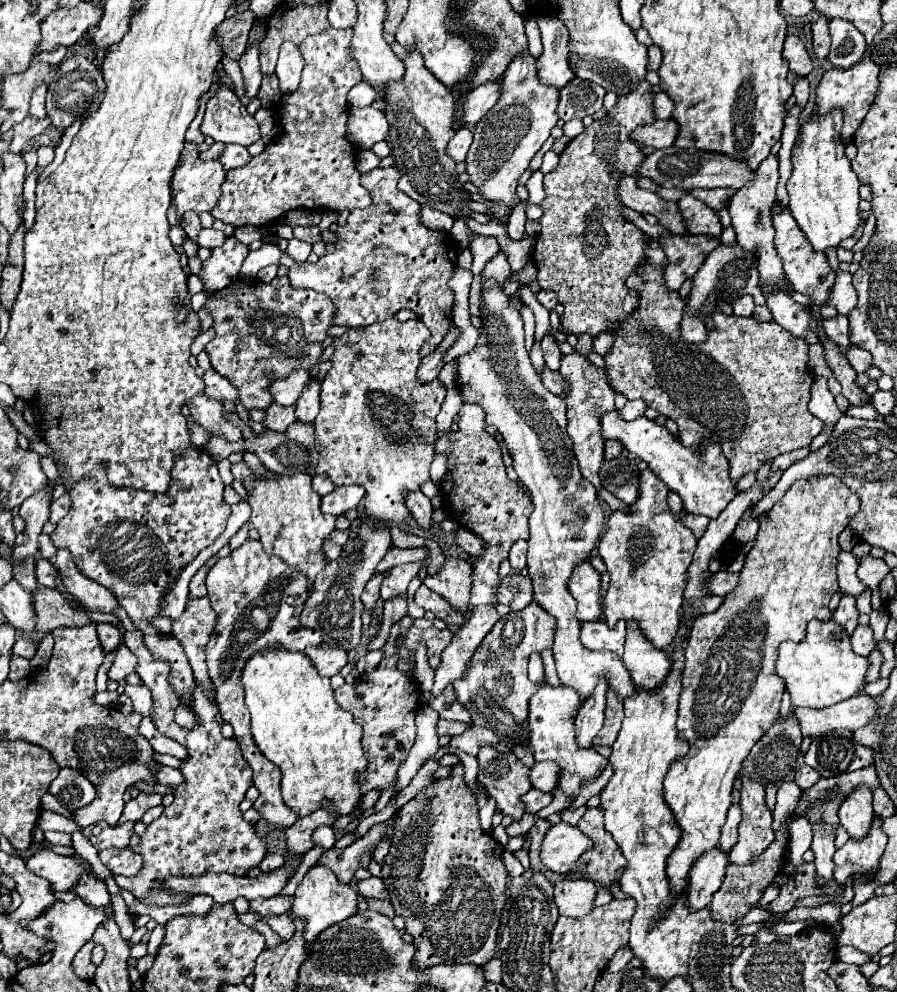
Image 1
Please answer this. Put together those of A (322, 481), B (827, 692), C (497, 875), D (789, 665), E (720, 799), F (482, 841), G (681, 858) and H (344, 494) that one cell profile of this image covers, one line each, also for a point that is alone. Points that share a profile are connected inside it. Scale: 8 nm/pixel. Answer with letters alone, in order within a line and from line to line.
A
B D
C F
E G
H

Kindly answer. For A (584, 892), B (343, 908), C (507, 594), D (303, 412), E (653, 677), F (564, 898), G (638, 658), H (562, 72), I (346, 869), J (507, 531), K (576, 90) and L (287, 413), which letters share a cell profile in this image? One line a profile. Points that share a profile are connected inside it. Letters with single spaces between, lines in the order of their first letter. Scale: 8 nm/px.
A F
B
C
D
E G
H
I
J
K
L

